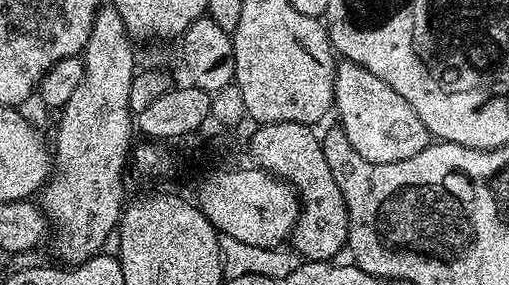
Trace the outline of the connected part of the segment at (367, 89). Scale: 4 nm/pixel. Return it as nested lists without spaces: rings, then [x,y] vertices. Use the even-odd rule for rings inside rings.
[[[343,61],[335,68],[333,111],[339,114],[337,123],[345,137],[349,137],[349,145],[353,145],[353,149],[370,163],[405,161],[421,153],[421,149],[425,149],[433,139],[421,117],[413,113],[409,101],[405,101],[401,93],[393,93],[381,77],[373,77],[369,69],[356,63]]]

